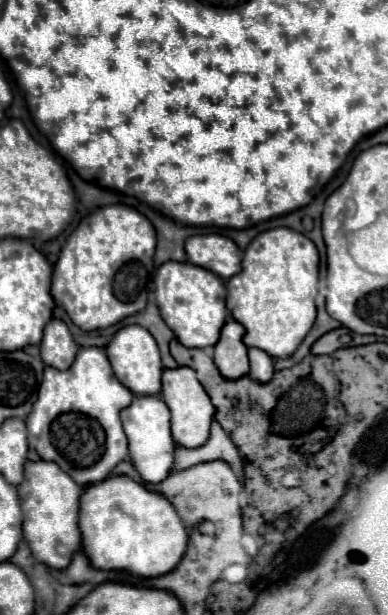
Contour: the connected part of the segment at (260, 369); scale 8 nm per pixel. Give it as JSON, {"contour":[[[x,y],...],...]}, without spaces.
{"contour":[[[250,348],[248,358],[250,358],[248,376],[254,378],[254,382],[270,382],[270,378],[274,376],[274,360],[260,348]]]}

